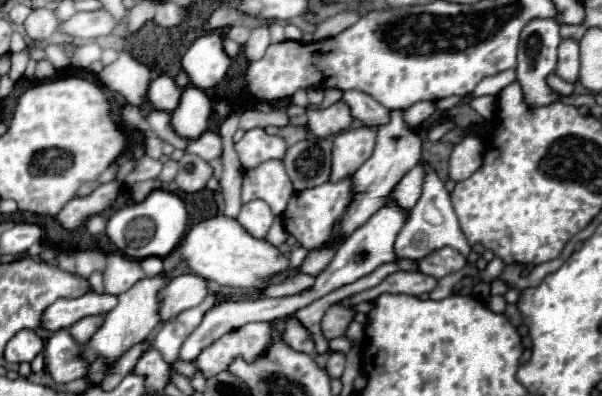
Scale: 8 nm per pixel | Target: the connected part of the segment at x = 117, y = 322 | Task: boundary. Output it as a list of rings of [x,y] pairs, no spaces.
[[[168,273],[166,275],[156,275],[156,277],[144,277],[142,281],[138,281],[130,291],[118,295],[118,305],[106,313],[104,325],[96,331],[96,335],[88,341],[88,345],[84,345],[82,349],[82,357],[86,361],[94,361],[98,353],[102,353],[106,357],[106,363],[114,363],[122,353],[126,353],[132,345],[144,341],[152,329],[160,323],[158,317],[158,305],[162,305],[162,301],[158,301],[158,293],[170,283]]]

